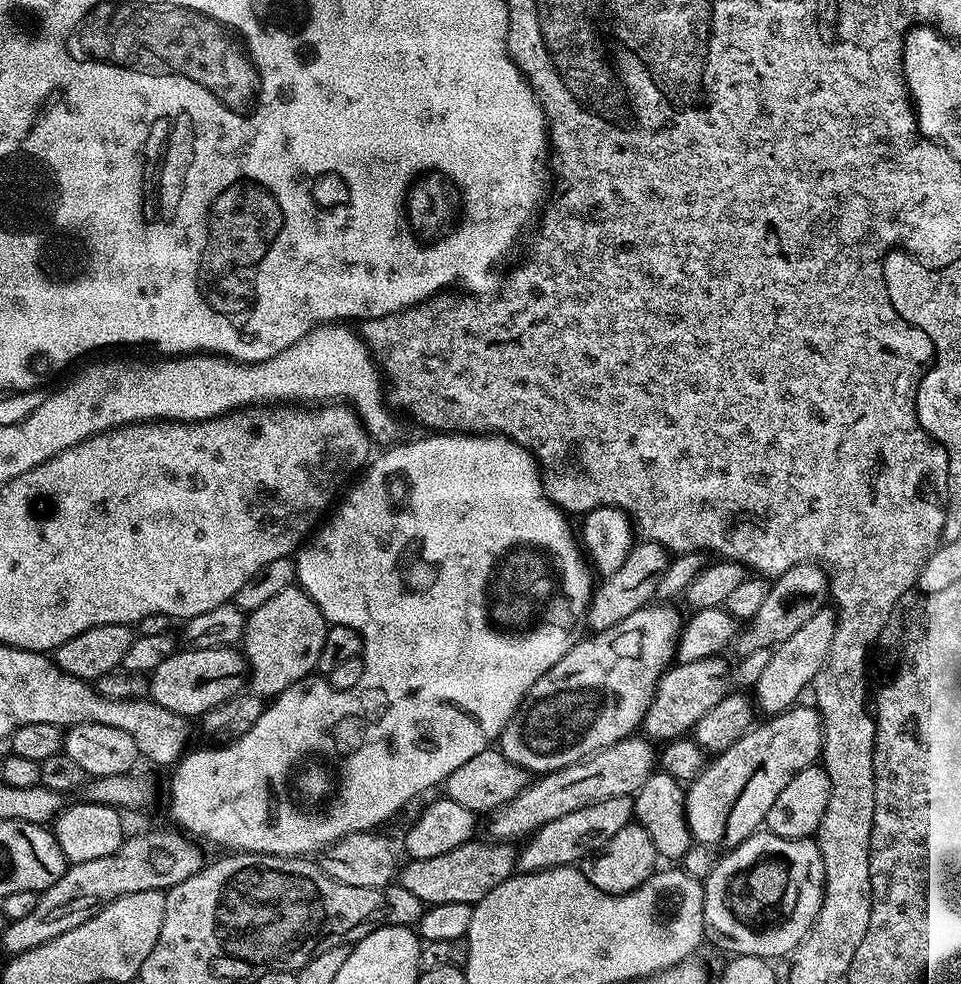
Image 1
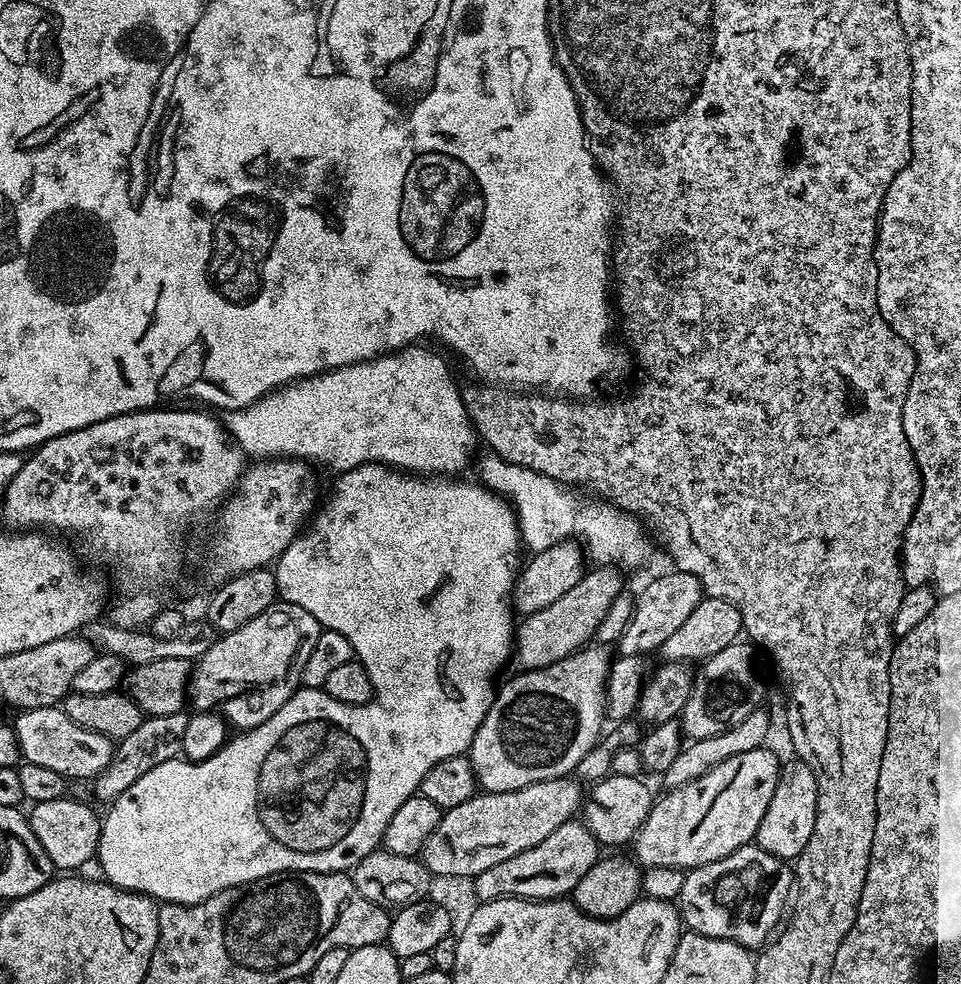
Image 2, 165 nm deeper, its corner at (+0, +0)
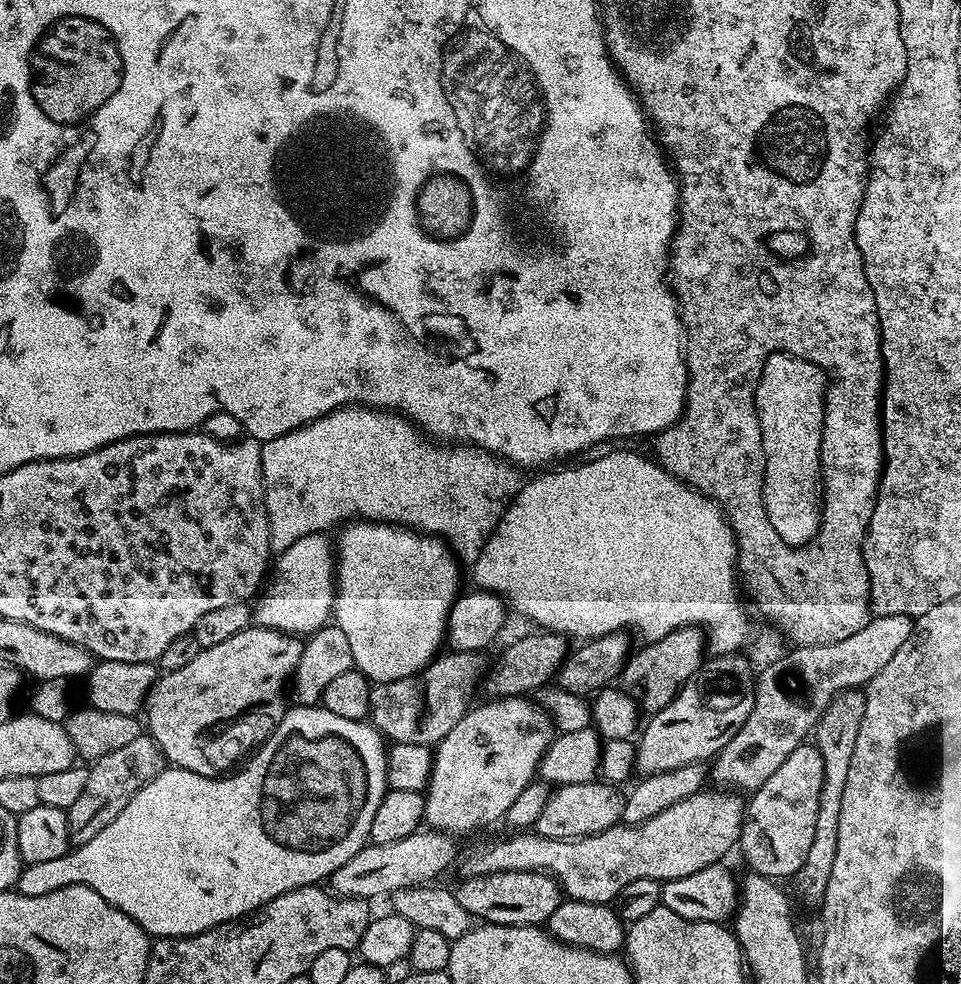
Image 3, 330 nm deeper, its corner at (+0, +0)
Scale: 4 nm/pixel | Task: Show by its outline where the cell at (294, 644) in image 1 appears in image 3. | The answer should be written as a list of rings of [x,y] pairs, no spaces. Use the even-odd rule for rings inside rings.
[[[250,626],[242,630],[242,634],[234,634],[234,638],[221,642],[219,646],[200,649],[198,656],[186,666],[163,673],[152,685],[146,701],[147,735],[152,737],[171,767],[217,778],[231,773],[245,757],[268,739],[283,718],[286,711],[286,689],[292,671],[298,666],[298,658],[302,658],[303,649],[299,637],[259,626]]]

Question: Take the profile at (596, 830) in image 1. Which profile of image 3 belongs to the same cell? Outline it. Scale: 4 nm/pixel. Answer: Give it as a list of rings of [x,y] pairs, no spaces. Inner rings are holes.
[[[499,872],[470,876],[459,882],[461,884],[454,888],[458,902],[477,921],[486,924],[544,926],[562,903],[560,883],[547,872]]]

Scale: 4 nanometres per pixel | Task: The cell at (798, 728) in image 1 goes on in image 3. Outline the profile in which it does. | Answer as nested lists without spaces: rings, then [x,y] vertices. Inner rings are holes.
[[[701,790],[696,792],[693,796],[682,798],[680,802],[676,802],[674,806],[670,806],[669,809],[662,810],[660,814],[654,818],[650,818],[646,822],[641,824],[629,824],[627,826],[617,826],[615,828],[607,828],[602,830],[598,834],[593,836],[579,836],[577,840],[559,840],[558,838],[546,838],[545,836],[539,836],[535,830],[520,830],[512,837],[500,841],[498,844],[492,844],[486,848],[480,848],[477,852],[472,852],[464,861],[461,859],[460,864],[460,876],[467,878],[470,876],[485,876],[486,874],[498,874],[499,872],[547,872],[549,876],[553,876],[558,883],[560,883],[560,891],[567,899],[581,900],[587,904],[612,904],[613,901],[620,896],[624,887],[629,886],[630,882],[635,882],[638,879],[654,879],[659,882],[667,882],[669,880],[677,880],[678,878],[686,878],[686,874],[694,874],[698,870],[702,870],[706,866],[711,864],[719,864],[725,858],[731,848],[737,847],[740,832],[744,829],[744,818],[746,815],[746,800],[732,790],[712,790],[716,792],[708,792],[709,790]]]

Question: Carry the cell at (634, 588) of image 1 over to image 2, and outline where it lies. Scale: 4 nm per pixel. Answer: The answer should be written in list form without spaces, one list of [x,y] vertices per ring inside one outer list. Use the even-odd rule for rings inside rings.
[[[616,566],[593,567],[591,570],[585,571],[584,577],[578,582],[578,586],[566,590],[566,594],[562,594],[562,598],[550,602],[550,606],[546,606],[546,610],[538,610],[534,614],[523,617],[514,628],[514,651],[510,657],[511,663],[513,665],[516,663],[515,667],[522,672],[542,670],[546,666],[554,666],[554,662],[572,655],[587,645],[591,641],[588,639],[591,636],[593,639],[599,633],[602,618],[606,618],[606,610],[610,610],[614,598],[618,598],[618,594],[625,587],[620,572],[621,569]]]

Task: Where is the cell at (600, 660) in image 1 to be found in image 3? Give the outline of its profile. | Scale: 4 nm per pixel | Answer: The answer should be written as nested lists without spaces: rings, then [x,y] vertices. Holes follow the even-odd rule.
[[[505,696],[491,699],[490,704],[477,703],[468,713],[435,745],[432,758],[432,777],[424,797],[424,818],[429,829],[457,834],[484,828],[487,824],[503,821],[510,802],[526,790],[526,786],[537,779],[540,759],[552,745],[557,735],[555,723],[547,708],[540,707],[535,699],[528,696]]]

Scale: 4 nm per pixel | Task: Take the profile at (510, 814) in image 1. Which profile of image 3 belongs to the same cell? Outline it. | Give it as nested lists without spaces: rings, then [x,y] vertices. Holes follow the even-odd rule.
[[[417,830],[398,842],[369,843],[346,866],[338,866],[330,878],[330,888],[338,896],[355,896],[371,901],[372,896],[391,897],[403,888],[428,886],[439,872],[444,872],[457,859],[456,844],[451,835],[435,830]]]

